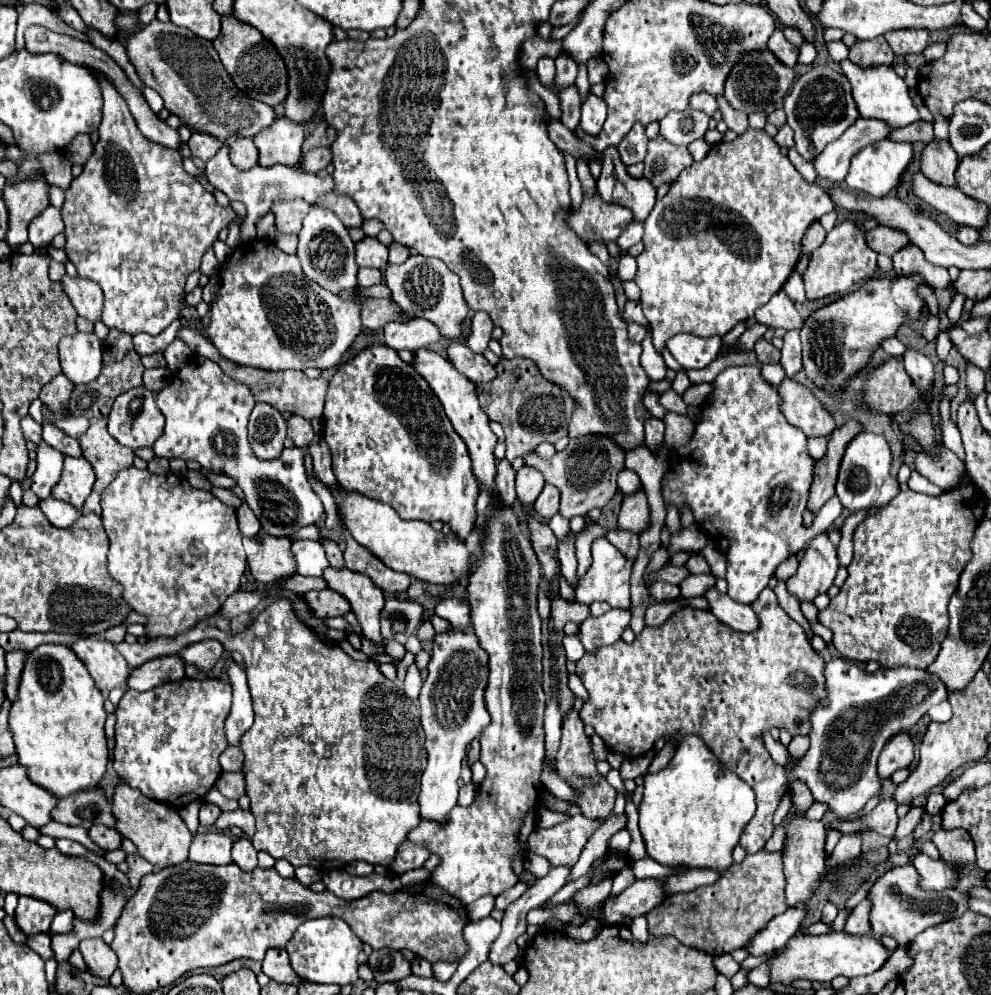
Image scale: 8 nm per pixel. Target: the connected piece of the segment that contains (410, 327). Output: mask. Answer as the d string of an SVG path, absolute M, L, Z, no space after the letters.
M411 317L405 323L387 323L385 325L385 343L389 347L393 347L395 351L401 349L421 349L427 347L435 341L441 341L441 331L435 323L431 323L429 319L419 319L419 317Z

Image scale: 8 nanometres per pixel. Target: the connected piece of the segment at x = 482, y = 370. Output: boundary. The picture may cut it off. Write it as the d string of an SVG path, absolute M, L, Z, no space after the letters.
M453 341L447 349L447 357L449 361L453 363L453 367L463 373L465 377L469 377L471 381L479 383L479 381L489 381L493 379L497 373L495 373L495 367L483 357L483 355L477 355L473 353L465 343L461 341Z

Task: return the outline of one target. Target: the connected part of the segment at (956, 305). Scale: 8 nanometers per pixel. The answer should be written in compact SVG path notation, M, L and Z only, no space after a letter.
M959 293L952 297L952 302L947 309L947 317L949 318L950 322L949 328L953 327L957 321L959 321L965 301L966 298Z

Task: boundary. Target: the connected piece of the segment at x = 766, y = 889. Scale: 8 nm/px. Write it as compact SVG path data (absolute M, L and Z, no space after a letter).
M759 851L755 855L747 855L743 863L733 863L725 873L719 875L719 879L713 885L697 887L689 893L677 893L673 897L667 897L659 907L647 913L649 919L649 933L653 935L673 935L683 945L697 947L713 957L731 953L735 949L741 949L757 931L761 931L775 915L783 913L787 909L785 905L785 873L783 873L783 851L767 853Z

